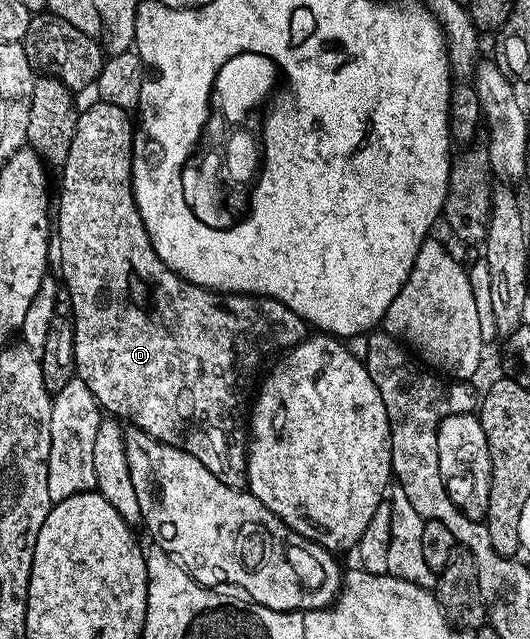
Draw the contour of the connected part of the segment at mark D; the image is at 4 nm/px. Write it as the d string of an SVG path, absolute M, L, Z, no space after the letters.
M100 100L94 103L94 106L89 106L86 110L84 107L78 113L75 136L71 136L71 152L67 152L65 165L59 170L61 195L58 198L56 195L55 198L55 242L56 245L57 242L61 245L62 275L60 274L60 277L63 279L64 289L69 291L69 299L73 305L73 365L76 377L81 378L83 384L87 384L87 388L91 388L102 411L109 413L110 410L113 413L110 415L126 423L129 421L130 427L142 430L144 434L149 434L163 444L185 450L191 456L195 456L195 460L202 462L223 484L244 487L247 482L247 407L250 405L255 383L262 373L261 365L264 364L265 358L292 350L304 338L310 337L311 327L279 300L261 298L258 294L218 294L215 290L208 290L199 284L191 284L187 279L180 278L175 271L167 268L167 264L163 264L163 260L159 260L147 236L147 228L139 216L133 195L134 119L129 119L132 118L130 111L115 104L107 104Z

